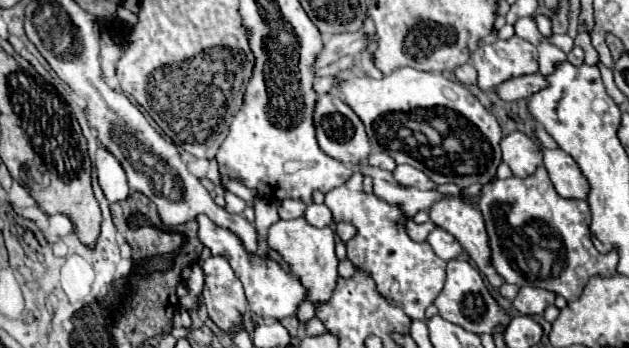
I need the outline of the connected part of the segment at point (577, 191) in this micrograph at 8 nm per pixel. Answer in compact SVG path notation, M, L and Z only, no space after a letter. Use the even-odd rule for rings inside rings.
M543 149L543 165L561 197L585 201L589 183L585 183L585 175L577 171L577 163L573 163L571 155L565 155L561 149Z

